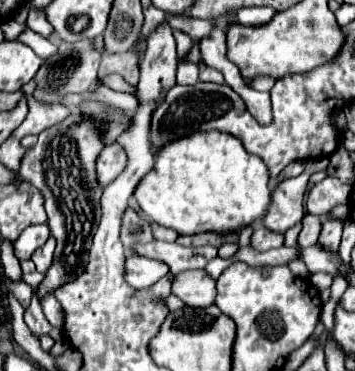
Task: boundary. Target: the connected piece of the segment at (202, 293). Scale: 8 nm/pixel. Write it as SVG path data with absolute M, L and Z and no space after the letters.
M205 270L183 272L175 276L173 294L179 296L187 306L199 306L199 308L211 306L217 296L215 280L207 276Z

